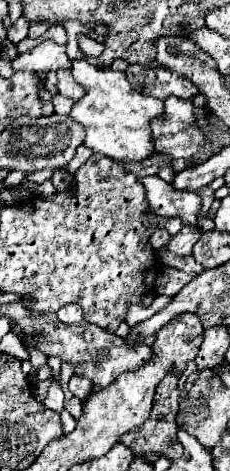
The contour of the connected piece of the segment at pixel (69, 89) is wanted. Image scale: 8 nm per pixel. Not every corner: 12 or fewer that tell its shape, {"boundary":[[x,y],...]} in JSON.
{"boundary":[[68,69],[58,73],[58,93],[74,101],[84,95]]}

